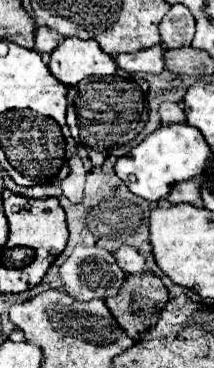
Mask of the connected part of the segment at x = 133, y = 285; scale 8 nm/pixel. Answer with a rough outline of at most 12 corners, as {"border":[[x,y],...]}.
{"border":[[151,273],[129,275],[105,299],[117,323],[139,341],[169,301]]}

